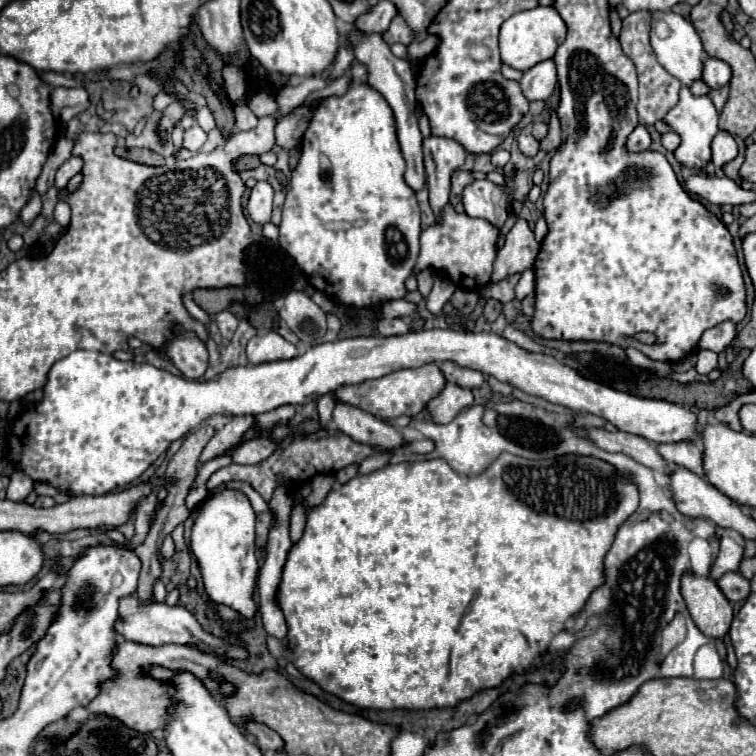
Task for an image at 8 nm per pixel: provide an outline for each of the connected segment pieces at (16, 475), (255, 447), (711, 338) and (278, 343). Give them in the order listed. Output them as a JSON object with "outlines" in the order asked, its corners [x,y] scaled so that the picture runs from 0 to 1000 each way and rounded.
{"outlines":[[[[21,620],[19,626],[16,626],[16,631],[13,631],[13,642],[11,642],[11,660],[13,663],[29,663],[40,649],[42,649],[42,644],[45,644],[45,636],[34,628],[34,626],[29,626],[26,620]]],[[[339,578],[325,583],[320,591],[310,597],[310,612],[317,615],[341,615],[344,610],[354,607],[365,597],[368,586],[360,578]]],[[[958,425],[931,440],[931,448],[926,448],[926,462],[939,462],[947,467],[955,467],[968,456],[974,443],[976,443],[974,430],[968,425]]],[[[352,438],[352,440],[336,443],[328,451],[325,467],[328,467],[328,478],[333,483],[344,483],[344,480],[354,480],[354,478],[386,475],[386,472],[392,472],[394,464],[386,454],[381,454],[378,448],[373,448],[362,438]]]]}

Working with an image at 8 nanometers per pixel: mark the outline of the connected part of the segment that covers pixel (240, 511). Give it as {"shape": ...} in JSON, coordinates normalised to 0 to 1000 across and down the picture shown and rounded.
{"shape":[[[296,647],[280,655],[257,687],[251,726],[267,758],[270,782],[278,795],[299,800],[317,811],[323,819],[333,819],[341,808],[336,795],[336,779],[341,774],[341,739],[336,718],[339,679],[328,657],[315,647]]]}

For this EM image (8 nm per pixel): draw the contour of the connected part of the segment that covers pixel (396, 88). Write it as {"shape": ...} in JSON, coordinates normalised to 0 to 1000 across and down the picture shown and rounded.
{"shape":[[[458,41],[458,49],[463,49],[466,60],[468,60],[468,70],[471,78],[484,86],[487,91],[487,102],[484,102],[484,112],[489,112],[492,118],[497,118],[519,142],[521,147],[521,160],[524,160],[524,179],[526,179],[526,189],[529,189],[529,200],[532,208],[537,213],[537,245],[548,253],[556,253],[563,245],[563,229],[561,229],[561,208],[558,208],[558,179],[553,171],[553,155],[550,155],[550,128],[548,128],[548,118],[550,118],[550,99],[545,86],[537,78],[526,78],[519,73],[516,62],[505,54],[505,46],[476,46],[474,41]]]}

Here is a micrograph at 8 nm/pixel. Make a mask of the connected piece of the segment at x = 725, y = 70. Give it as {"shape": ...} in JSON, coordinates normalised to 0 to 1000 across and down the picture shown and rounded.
{"shape":[[[934,78],[929,107],[939,118],[952,118],[952,115],[963,112],[966,104],[968,104],[968,91],[966,91],[963,83],[958,83],[952,78]]]}

